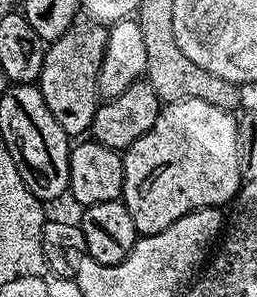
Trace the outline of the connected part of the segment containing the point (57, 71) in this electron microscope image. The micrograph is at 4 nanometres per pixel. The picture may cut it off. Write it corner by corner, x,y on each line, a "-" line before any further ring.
77,21
62,37
51,40
44,53
38,86
46,97
46,109
54,113
54,121
62,125
69,137
84,137
91,132
98,106
98,75
106,53
108,27
93,21

